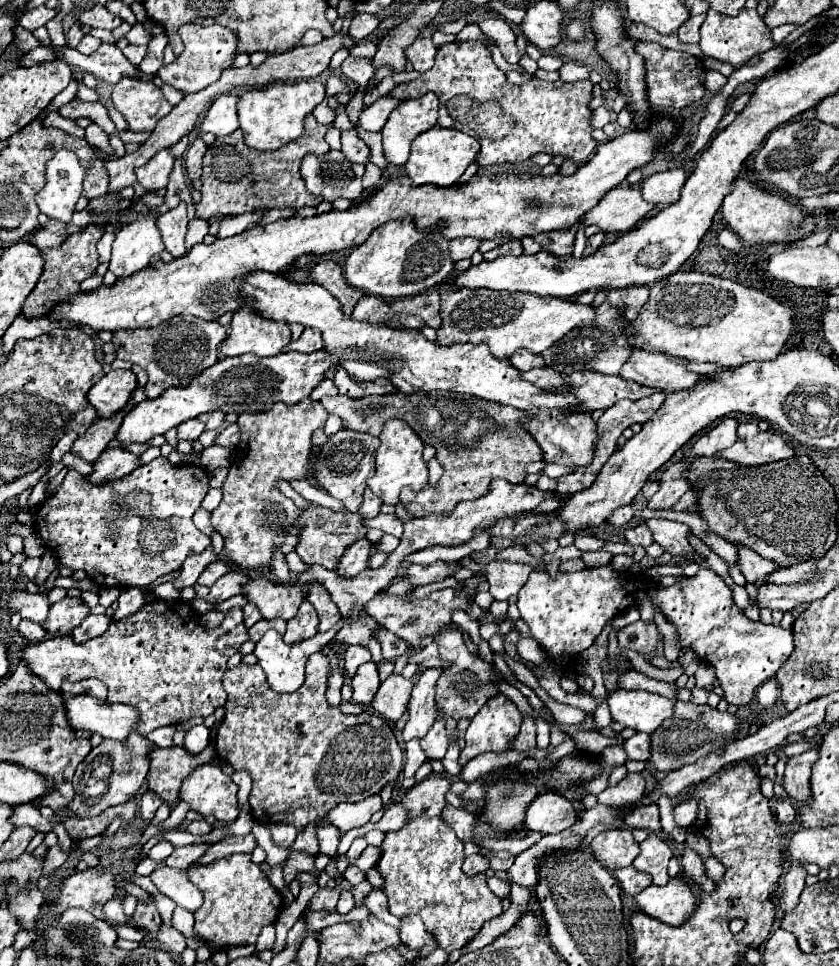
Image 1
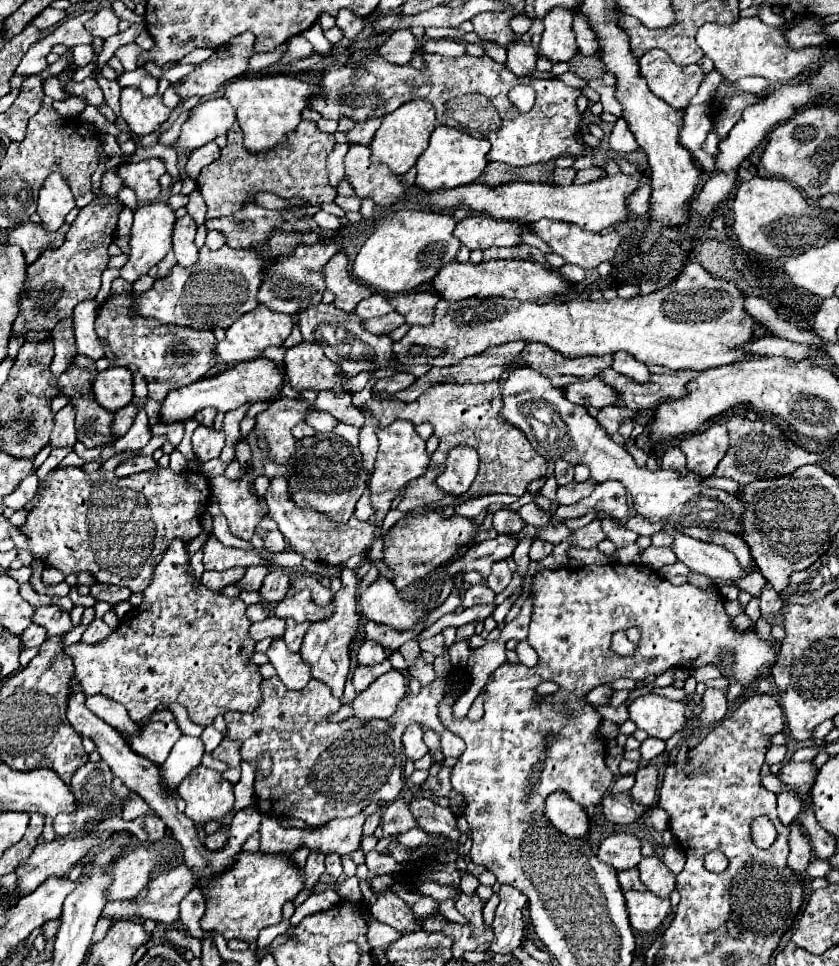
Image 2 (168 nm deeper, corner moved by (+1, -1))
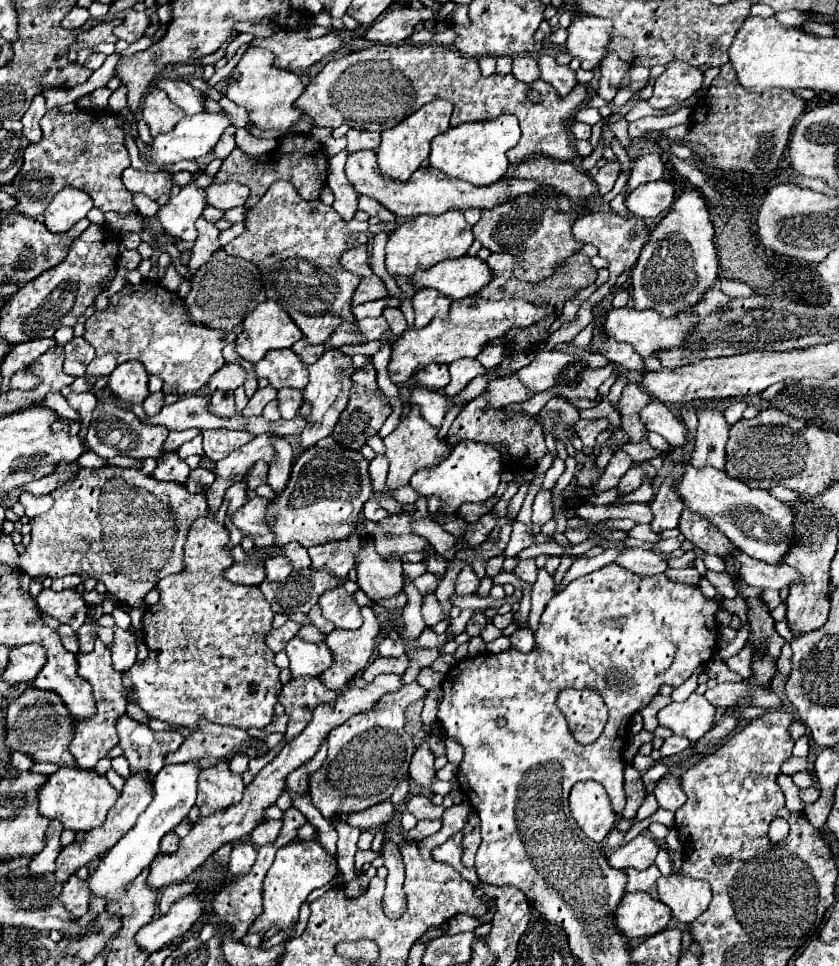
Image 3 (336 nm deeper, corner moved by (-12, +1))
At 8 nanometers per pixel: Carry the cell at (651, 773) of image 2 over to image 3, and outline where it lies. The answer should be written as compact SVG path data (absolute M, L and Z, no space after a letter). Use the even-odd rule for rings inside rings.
M667 772L655 786L653 790L657 802L661 808L667 808L667 810L677 810L681 804L685 804L685 794L681 792L681 786L679 786L679 780Z

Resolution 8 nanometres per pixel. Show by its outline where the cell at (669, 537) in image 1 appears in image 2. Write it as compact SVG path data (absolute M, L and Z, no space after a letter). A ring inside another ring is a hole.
M668 528L666 532L670 532L674 536L672 548L674 548L678 560L682 560L692 572L710 576L712 580L722 580L722 582L734 584L756 570L754 562L750 562L750 566L742 568L740 562L736 562L736 558L722 546L694 540L690 536L676 532L674 528Z

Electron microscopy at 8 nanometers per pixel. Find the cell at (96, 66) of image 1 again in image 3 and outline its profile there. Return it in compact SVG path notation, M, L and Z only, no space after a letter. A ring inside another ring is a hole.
M159 78L155 80L155 88L163 90L171 102L175 102L179 108L183 108L185 114L197 114L203 110L203 102L199 100L201 92L195 90L189 82L185 80L175 80L175 78Z

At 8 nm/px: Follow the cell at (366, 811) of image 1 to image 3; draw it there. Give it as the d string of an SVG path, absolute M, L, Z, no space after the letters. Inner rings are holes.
M267 820L263 824L259 824L251 834L251 842L255 846L265 846L265 844L273 844L279 836L279 830L281 830L281 820Z

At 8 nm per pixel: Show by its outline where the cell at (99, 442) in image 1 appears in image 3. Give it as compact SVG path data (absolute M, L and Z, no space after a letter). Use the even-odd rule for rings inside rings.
M157 392L157 394L149 394L143 402L143 410L147 416L153 416L157 414L159 410L163 408L163 392Z

